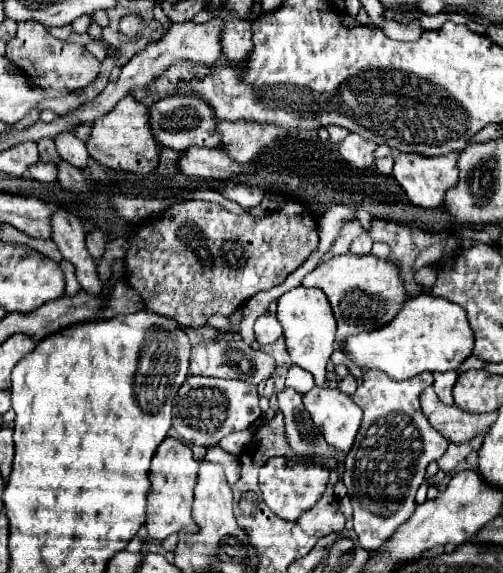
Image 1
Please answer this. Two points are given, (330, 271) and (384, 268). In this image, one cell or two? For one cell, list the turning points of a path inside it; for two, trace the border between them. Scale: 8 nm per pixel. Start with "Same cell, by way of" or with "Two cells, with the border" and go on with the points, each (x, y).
Same cell, by way of (382, 270)

